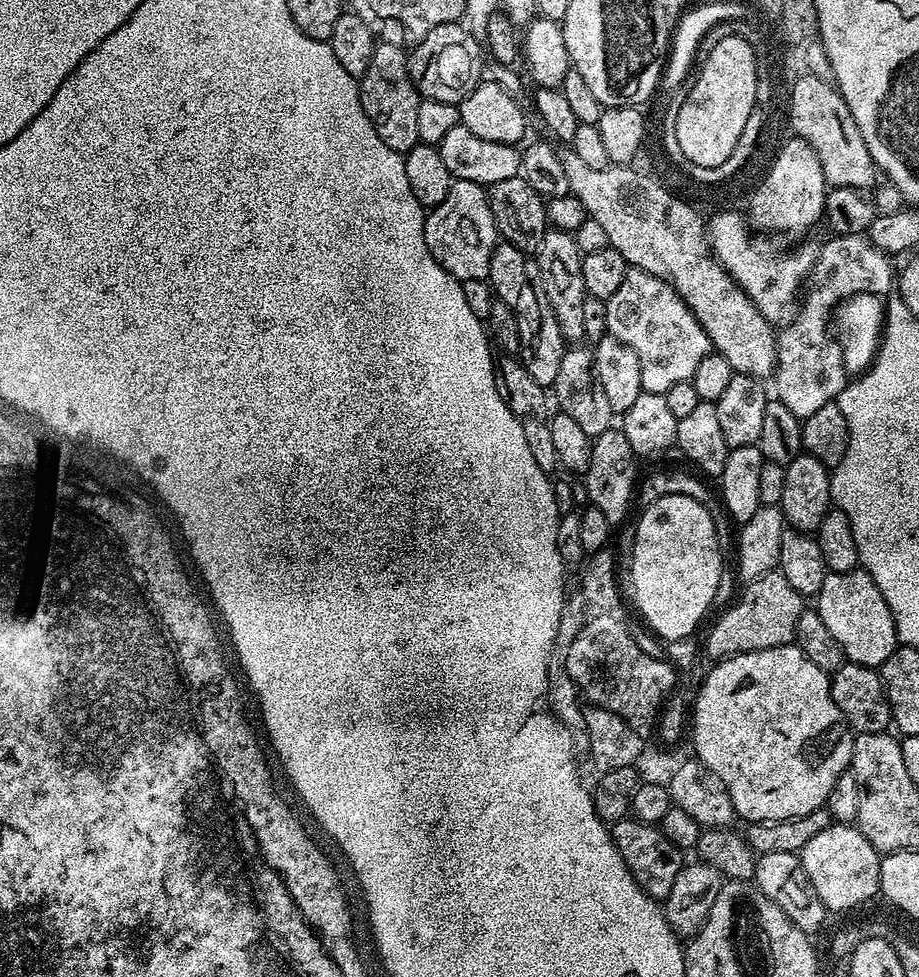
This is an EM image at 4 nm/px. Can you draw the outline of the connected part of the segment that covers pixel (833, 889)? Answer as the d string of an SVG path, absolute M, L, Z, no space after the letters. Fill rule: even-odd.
M832 823L822 834L810 838L798 855L810 886L818 890L818 898L822 898L829 913L848 912L880 892L881 853L851 824Z

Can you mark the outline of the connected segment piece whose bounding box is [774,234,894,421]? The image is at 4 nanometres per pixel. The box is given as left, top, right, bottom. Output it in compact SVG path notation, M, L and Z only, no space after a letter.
M833 235L828 239L832 240L826 241L817 251L796 316L791 324L783 325L776 332L774 396L800 421L822 410L822 406L833 403L850 379L844 368L843 346L830 327L834 313L852 296L863 292L883 293L883 288L894 280L889 253L874 246L867 235Z

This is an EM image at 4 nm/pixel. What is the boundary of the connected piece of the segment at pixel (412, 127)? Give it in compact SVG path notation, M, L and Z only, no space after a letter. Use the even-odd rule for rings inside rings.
M377 43L370 66L366 66L366 74L358 80L360 101L362 110L366 110L366 118L370 118L374 130L378 130L378 138L382 138L390 150L401 154L420 143L418 106L422 97L408 73L408 57L409 53L401 45Z

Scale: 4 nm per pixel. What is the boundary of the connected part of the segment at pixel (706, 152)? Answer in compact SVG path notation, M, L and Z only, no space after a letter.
M729 34L724 36L708 52L704 65L700 68L700 76L704 80L693 79L685 94L681 110L676 115L676 133L678 143L682 145L685 156L694 162L697 169L710 170L714 166L722 166L730 154L734 154L734 146L738 146L738 138L742 130L746 130L746 118L758 107L756 101L756 54L741 36Z

